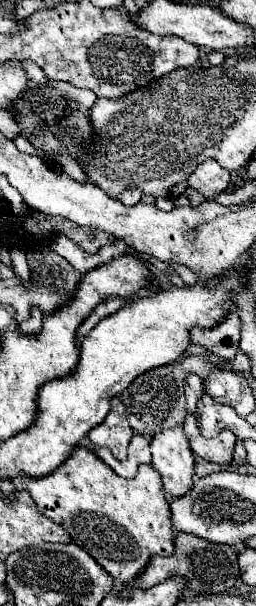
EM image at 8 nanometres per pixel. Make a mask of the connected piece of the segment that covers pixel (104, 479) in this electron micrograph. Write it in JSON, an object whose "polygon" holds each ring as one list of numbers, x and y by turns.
{"polygon":[[76,447,76,449,72,451,72,455,62,463,62,469,54,469,54,473,50,473,48,477,32,479,32,477,22,475,22,487,24,487,26,491,30,491,30,495,32,495,34,503,36,503,38,511,40,511,44,517,48,517,50,521,62,525,62,527,70,533,72,543,76,543,78,547,86,549,86,553,90,553,90,555,98,561,98,565,100,565,102,569,106,569,118,583,124,583,124,585,126,585,126,583,132,583,132,581,146,569,146,565,148,565,148,561,150,561,152,555,164,555,164,557,168,557,168,555,174,553,174,527,172,527,172,517,170,517,170,505,168,505,168,501,166,501,166,493,164,493,164,489,162,489,162,481,160,481,160,479,162,479,160,473,158,473,152,465,140,465,138,477,134,477,134,479,122,479,122,477,118,477,106,463,102,463,92,451,88,451,86,447]]}

